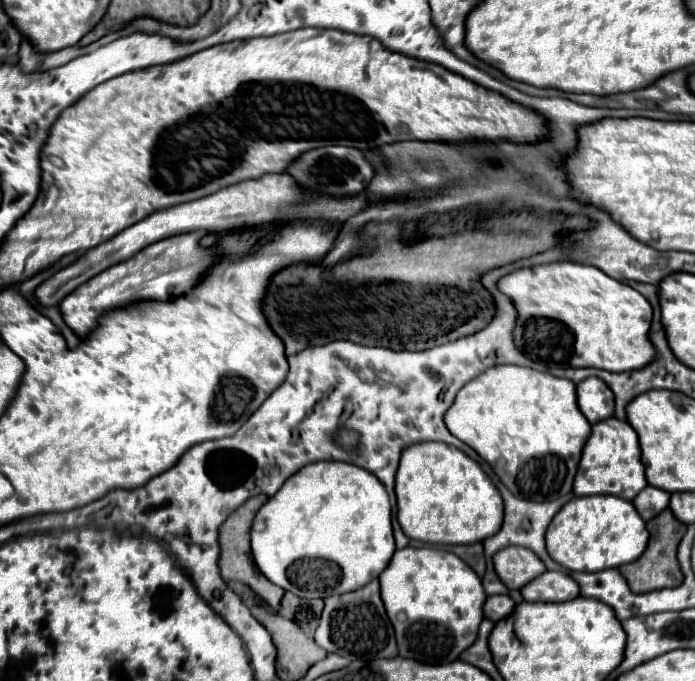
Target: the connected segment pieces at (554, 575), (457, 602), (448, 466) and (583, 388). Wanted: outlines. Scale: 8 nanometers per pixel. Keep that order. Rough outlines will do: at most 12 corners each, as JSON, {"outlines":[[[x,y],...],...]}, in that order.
{"outlines":[[[545,571],[521,589],[525,601],[569,601],[579,585],[561,571]],[[395,551],[379,575],[399,657],[445,665],[487,595],[457,555]],[[403,451],[405,535],[473,545],[503,523],[503,499],[463,451]],[[599,377],[577,385],[589,423],[615,413],[613,391]]]}

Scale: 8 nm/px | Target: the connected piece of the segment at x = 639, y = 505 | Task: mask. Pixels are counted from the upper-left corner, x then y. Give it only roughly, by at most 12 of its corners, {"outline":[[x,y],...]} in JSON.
{"outline":[[647,485],[633,505],[643,521],[669,505],[669,493]]}

